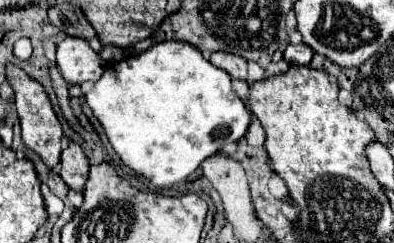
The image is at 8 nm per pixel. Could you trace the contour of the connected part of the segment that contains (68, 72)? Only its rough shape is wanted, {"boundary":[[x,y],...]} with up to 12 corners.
{"boundary":[[66,36],[56,64],[68,84],[96,82],[104,60],[84,38]]}

